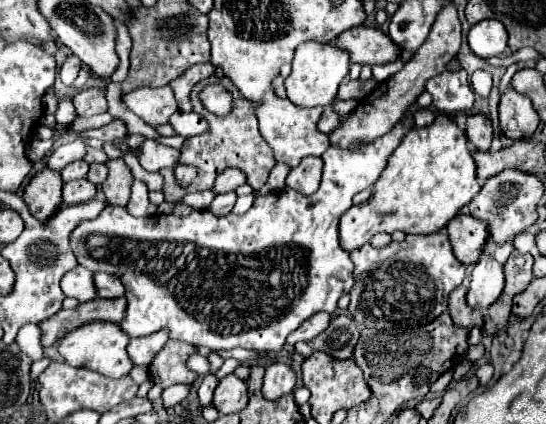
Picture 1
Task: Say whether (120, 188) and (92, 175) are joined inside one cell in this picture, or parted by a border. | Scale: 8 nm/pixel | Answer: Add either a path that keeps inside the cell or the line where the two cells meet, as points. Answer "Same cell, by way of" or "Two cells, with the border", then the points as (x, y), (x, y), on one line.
Two cells, with the border (101, 185), (106, 181), (106, 178), (108, 178), (109, 174), (108, 166), (106, 166), (106, 163)

